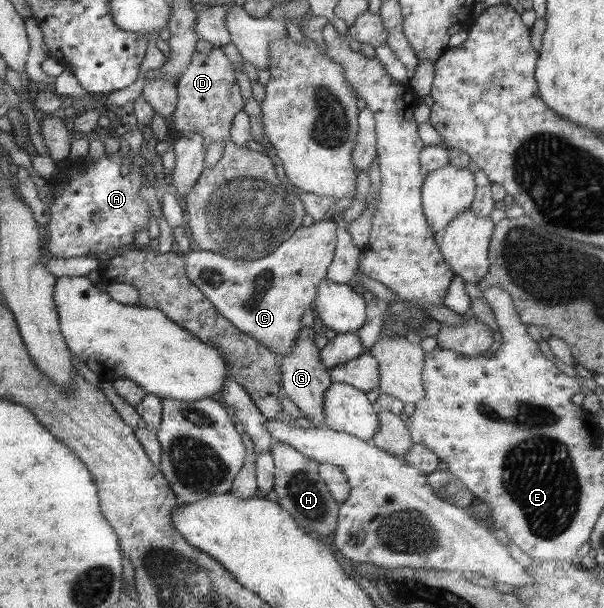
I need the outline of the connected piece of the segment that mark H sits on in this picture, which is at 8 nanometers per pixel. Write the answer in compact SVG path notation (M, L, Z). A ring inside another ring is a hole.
M275 440L272 441L270 451L273 457L272 490L276 492L277 502L312 539L322 539L330 544L337 527L340 505L331 495L325 481L318 475L319 463L302 455L293 447Z

